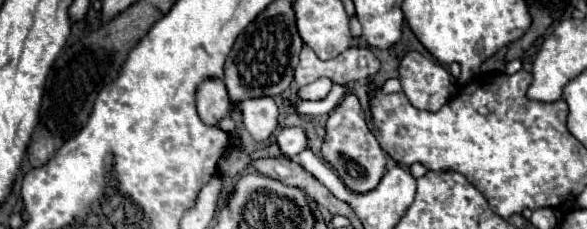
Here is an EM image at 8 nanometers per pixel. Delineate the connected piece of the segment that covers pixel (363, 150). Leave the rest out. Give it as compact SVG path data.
M348 94L338 104L338 108L330 114L330 118L326 122L326 138L324 138L322 154L336 168L336 172L344 180L344 184L354 192L370 192L380 182L382 172L386 170L384 168L386 158L384 158L384 152L380 148L378 140L370 134L370 130L364 122L362 110L360 110L360 102L354 94Z

